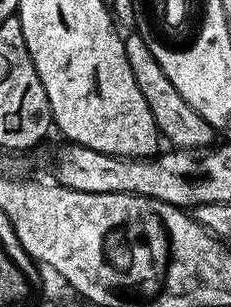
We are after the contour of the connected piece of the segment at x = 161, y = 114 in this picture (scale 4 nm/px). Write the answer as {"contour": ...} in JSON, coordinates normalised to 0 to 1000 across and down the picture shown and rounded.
{"contour":[[[584,104],[563,124],[537,130],[541,176],[550,179],[550,208],[567,218],[567,244],[584,244],[584,270],[602,296],[619,306],[619,322],[636,322],[636,349],[654,349],[654,375],[680,404],[680,430],[701,450],[736,459],[736,476],[771,485],[827,485],[840,492],[883,489],[892,479],[926,469],[931,423],[775,296],[758,296],[758,270],[706,244],[706,218],[654,179],[654,153],[619,140],[619,127]]]}

